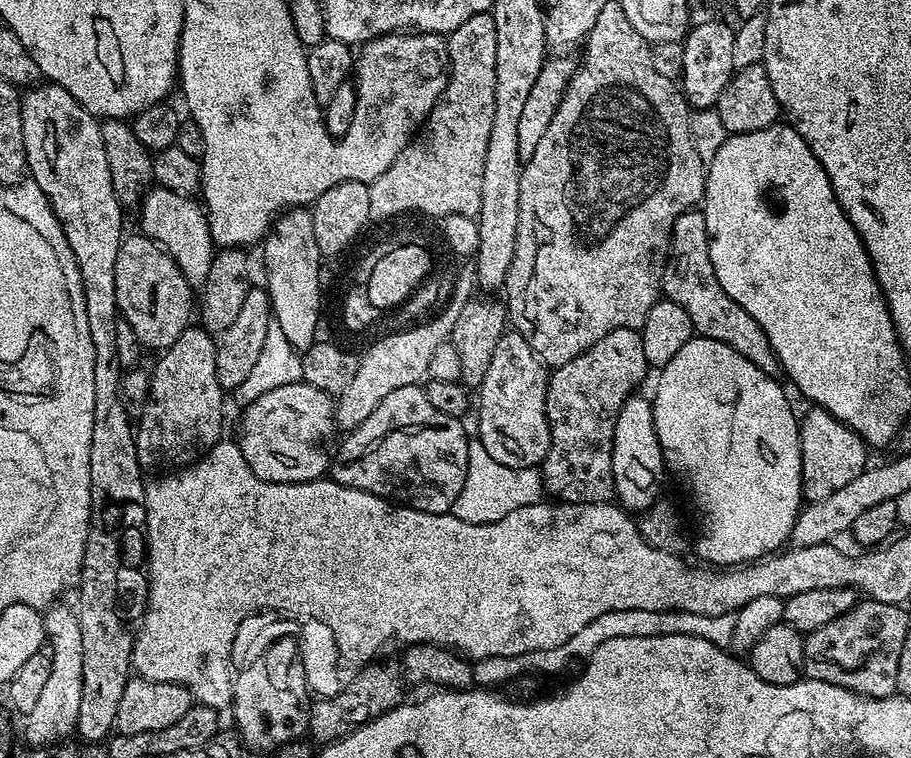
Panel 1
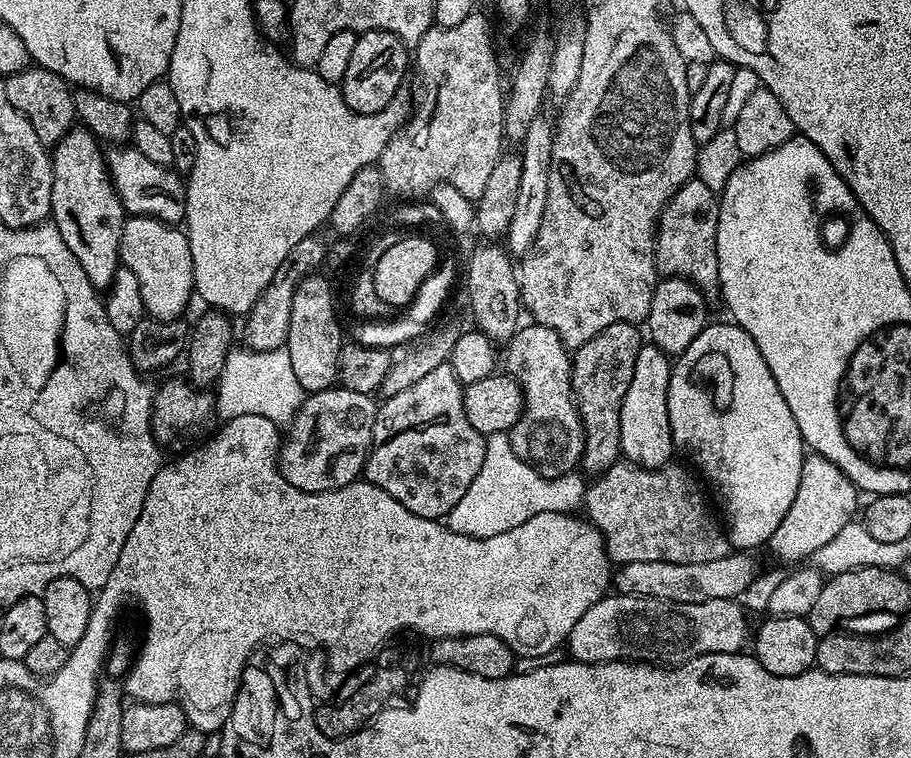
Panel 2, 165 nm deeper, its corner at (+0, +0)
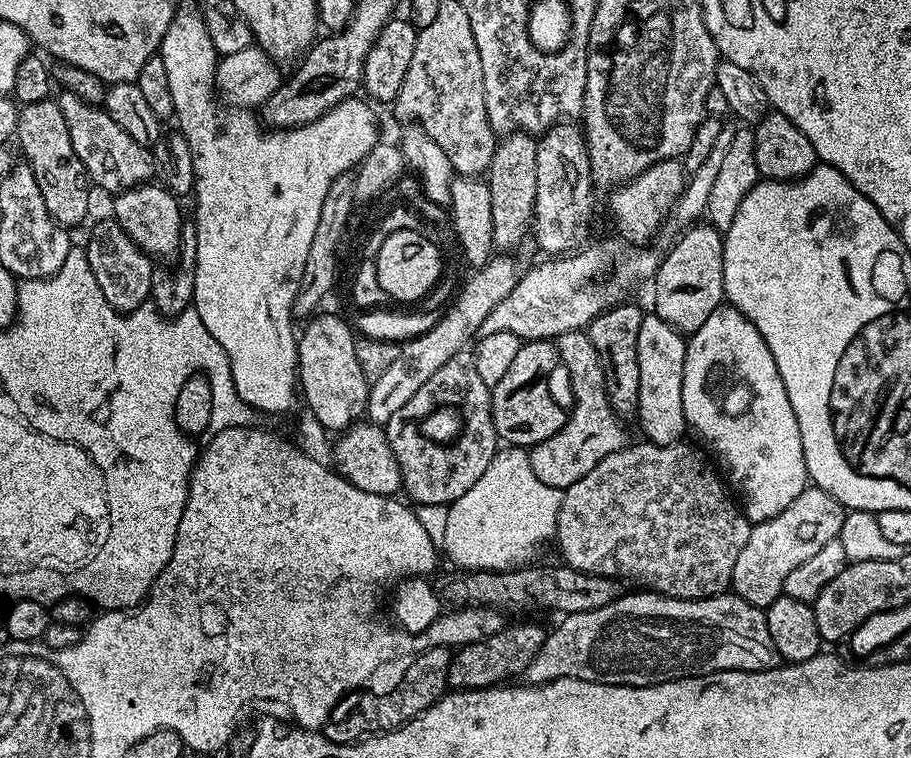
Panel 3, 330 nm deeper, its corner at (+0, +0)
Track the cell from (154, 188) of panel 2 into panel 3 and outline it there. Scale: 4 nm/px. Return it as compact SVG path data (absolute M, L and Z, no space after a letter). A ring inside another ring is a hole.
M61 91L58 103L62 110L62 118L66 118L66 130L70 130L70 146L74 146L74 154L82 162L88 172L89 181L109 194L125 192L128 188L136 188L139 184L149 183L155 177L152 153L145 145L134 142L110 114L97 105L88 104L78 94Z

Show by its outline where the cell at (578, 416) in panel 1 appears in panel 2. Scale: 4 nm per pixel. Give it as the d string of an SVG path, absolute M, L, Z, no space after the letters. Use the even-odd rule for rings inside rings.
M611 324L602 330L602 334L594 334L590 342L575 349L571 357L572 398L584 428L584 452L580 464L589 477L599 476L621 459L622 398L626 398L626 386L630 386L630 378L634 378L634 362L640 347L642 332L637 325Z

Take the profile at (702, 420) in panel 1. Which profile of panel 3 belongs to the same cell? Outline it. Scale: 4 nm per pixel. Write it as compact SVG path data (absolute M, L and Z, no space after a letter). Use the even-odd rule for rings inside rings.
M721 306L698 326L698 330L687 337L686 343L686 366L682 374L682 410L686 410L686 422L689 429L697 432L706 443L712 447L712 452L724 463L723 471L726 473L727 483L731 491L738 497L738 503L743 511L744 517L752 524L761 524L786 510L798 494L802 494L804 488L809 487L808 471L806 470L806 458L802 454L802 434L798 430L798 418L794 418L794 406L790 406L790 398L786 398L786 386L782 386L782 374L778 374L778 366L774 366L774 354L770 354L770 346L758 334L754 322L747 320L738 309L731 306Z

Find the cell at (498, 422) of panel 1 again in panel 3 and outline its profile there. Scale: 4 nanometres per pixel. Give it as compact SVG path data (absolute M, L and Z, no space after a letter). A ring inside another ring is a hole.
M587 331L567 332L555 341L558 360L561 365L568 367L568 380L572 383L572 396L576 401L567 413L562 430L546 442L534 445L528 453L530 466L534 466L534 474L546 482L546 486L566 489L574 486L578 478L586 478L602 458L614 454L625 447L625 421L616 415L612 401L608 398L608 381L604 367L598 358L598 350L594 350L594 342L590 342Z

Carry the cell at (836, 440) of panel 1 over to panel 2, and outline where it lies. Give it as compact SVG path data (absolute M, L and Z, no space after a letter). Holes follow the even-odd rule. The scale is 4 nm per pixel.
M815 454L805 455L802 462L802 478L798 482L798 494L794 494L794 502L790 502L790 510L786 510L782 522L778 522L778 530L774 530L774 534L768 539L767 551L772 551L780 560L807 561L814 554L814 550L826 546L826 542L830 542L830 538L834 538L834 534L838 534L842 526L853 523L856 496L858 497L856 485L852 484L850 478L846 478L846 474L842 474L842 470L838 470L838 466L834 466L834 462Z

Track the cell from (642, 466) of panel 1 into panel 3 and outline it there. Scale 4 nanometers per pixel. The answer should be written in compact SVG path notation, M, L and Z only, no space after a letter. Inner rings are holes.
M646 314L642 318L642 326L638 329L638 410L635 419L640 420L643 439L647 443L678 444L685 439L684 432L689 431L686 410L682 410L682 374L686 366L687 349L685 333L670 326L670 322L662 322L662 318L654 314Z

